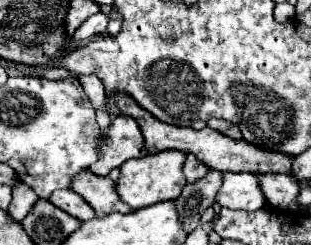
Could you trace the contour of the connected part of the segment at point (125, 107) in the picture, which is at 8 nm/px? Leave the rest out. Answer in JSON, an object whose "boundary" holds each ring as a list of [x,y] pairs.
{"boundary":[[[114,94],[116,106],[122,114],[132,116],[142,134],[144,134],[144,142],[146,142],[146,150],[150,154],[154,152],[162,152],[162,150],[182,150],[182,152],[190,152],[194,154],[200,162],[204,162],[210,168],[216,168],[220,172],[254,172],[254,174],[290,174],[290,162],[294,158],[290,158],[288,154],[282,152],[272,152],[272,150],[262,150],[260,146],[254,144],[246,144],[246,140],[232,140],[224,134],[218,134],[216,130],[210,130],[208,126],[202,130],[194,130],[194,128],[180,128],[180,126],[170,126],[160,122],[158,118],[154,118],[148,110],[144,110],[142,106],[138,106],[138,102],[134,102],[134,98],[130,98],[128,94]]]}

